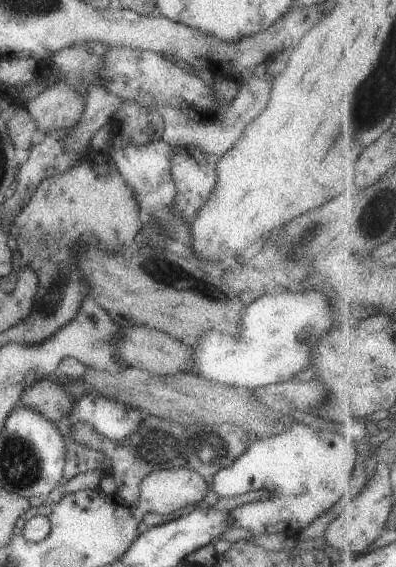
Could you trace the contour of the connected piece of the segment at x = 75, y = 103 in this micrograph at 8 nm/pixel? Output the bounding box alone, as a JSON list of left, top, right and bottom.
[25,80,86,133]

